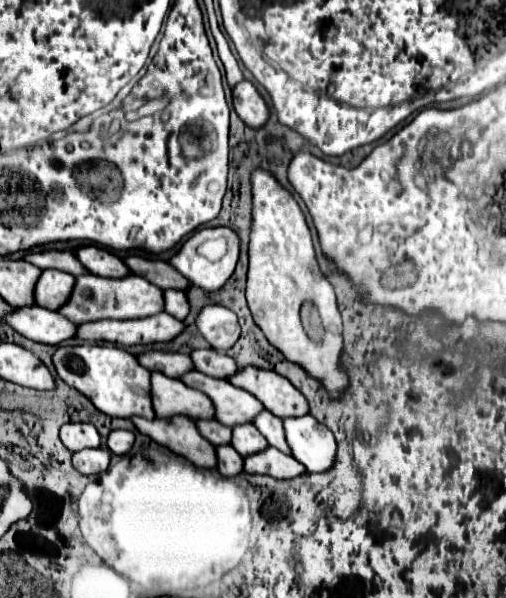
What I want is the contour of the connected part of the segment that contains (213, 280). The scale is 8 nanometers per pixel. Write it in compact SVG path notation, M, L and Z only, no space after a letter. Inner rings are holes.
M213 227L213 229L199 229L199 231L195 231L193 237L189 237L181 245L181 249L169 259L169 265L175 267L191 285L201 287L205 291L217 291L233 275L237 259L239 259L239 239L237 239L237 235L231 229L227 229L227 227ZM207 241L219 241L219 245L223 245L221 251L219 251L219 259L211 261L211 259L207 259L207 257L203 257L199 253L199 247L203 243L207 243Z

